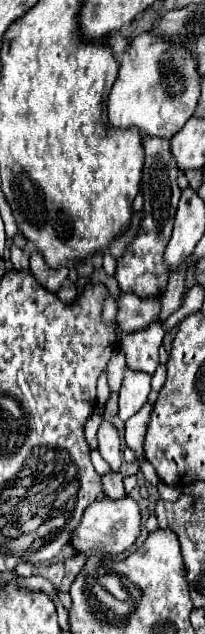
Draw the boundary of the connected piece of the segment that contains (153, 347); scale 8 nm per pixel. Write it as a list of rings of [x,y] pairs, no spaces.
[[[153,323],[151,327],[139,333],[123,335],[121,349],[127,357],[127,365],[135,371],[145,371],[153,375],[159,365],[159,347],[161,347],[163,335],[165,335],[165,329],[159,323]]]

